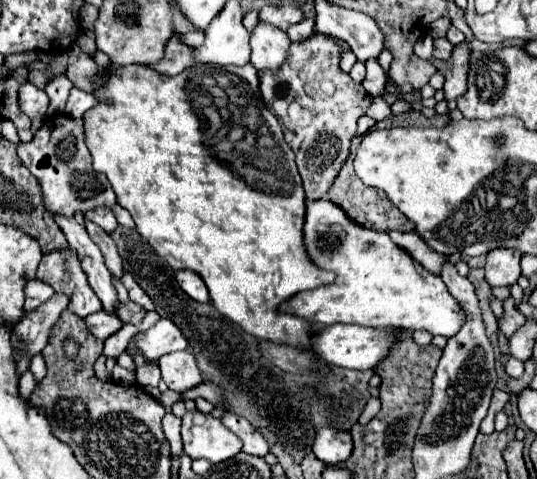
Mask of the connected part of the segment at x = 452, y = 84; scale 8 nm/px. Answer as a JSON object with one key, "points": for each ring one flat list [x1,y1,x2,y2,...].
{"points":[[463,41,461,45,455,45,451,59,447,59,447,61,433,61,437,71,445,77,443,91,445,91,445,99,447,101,457,99,457,97,461,97,461,93,465,93,471,53,473,53,471,45,467,41]]}

